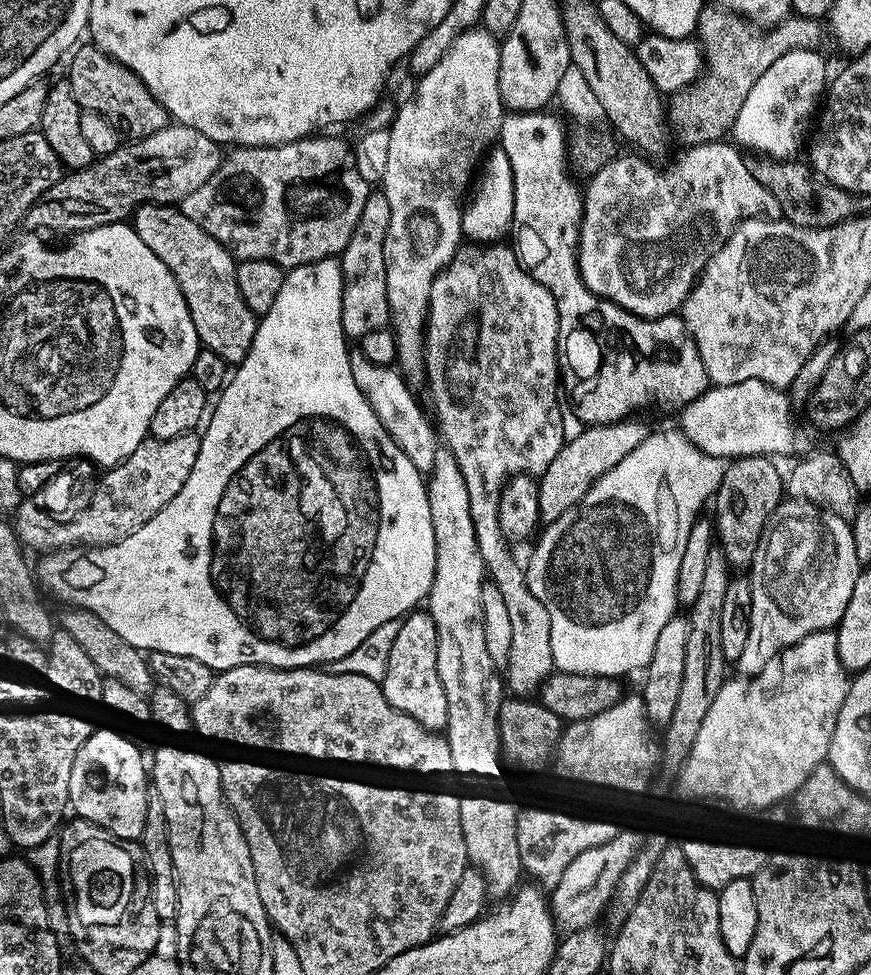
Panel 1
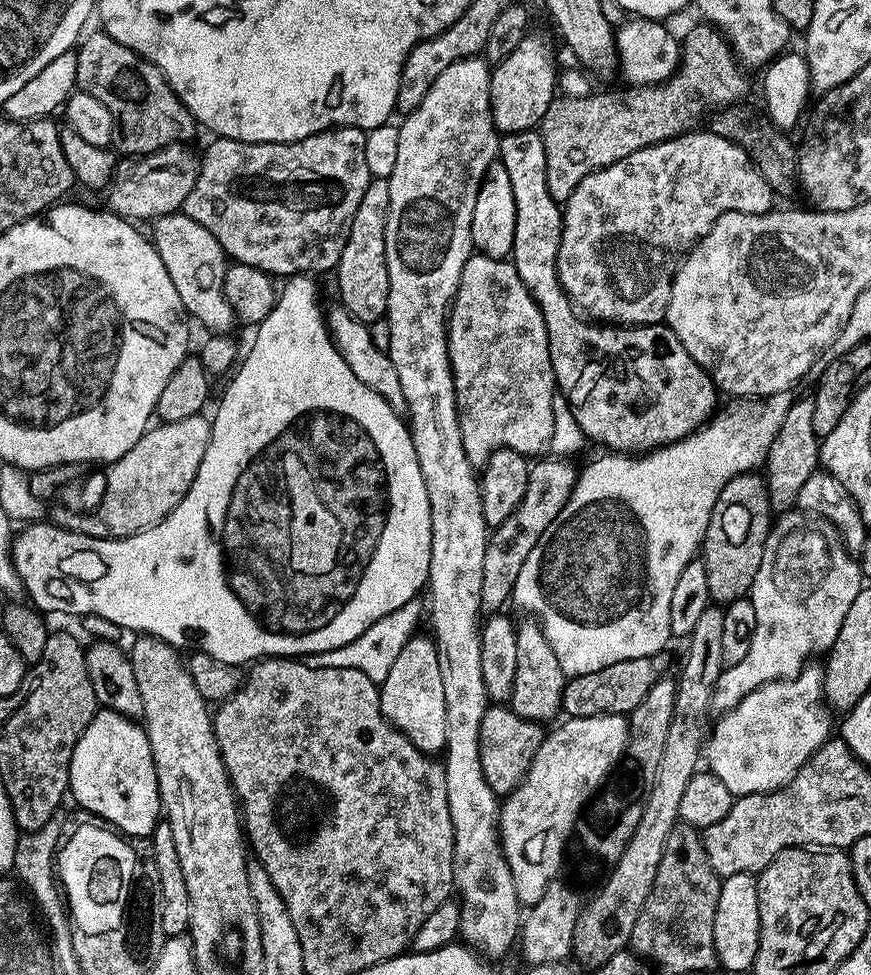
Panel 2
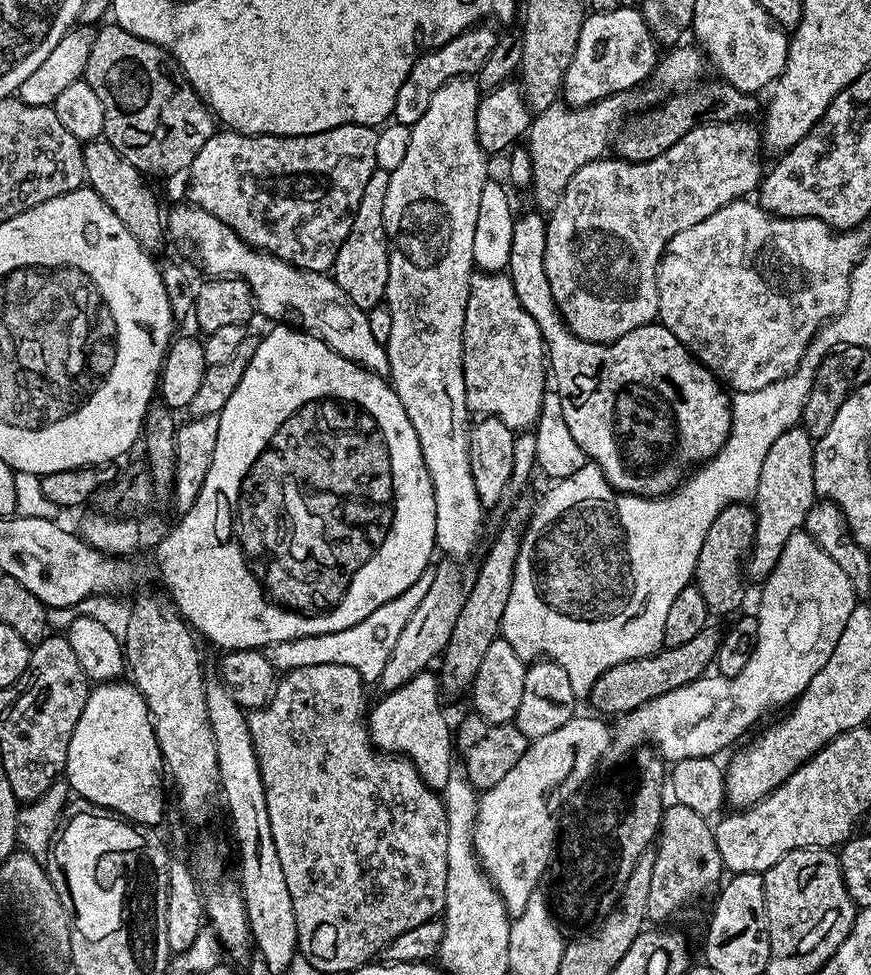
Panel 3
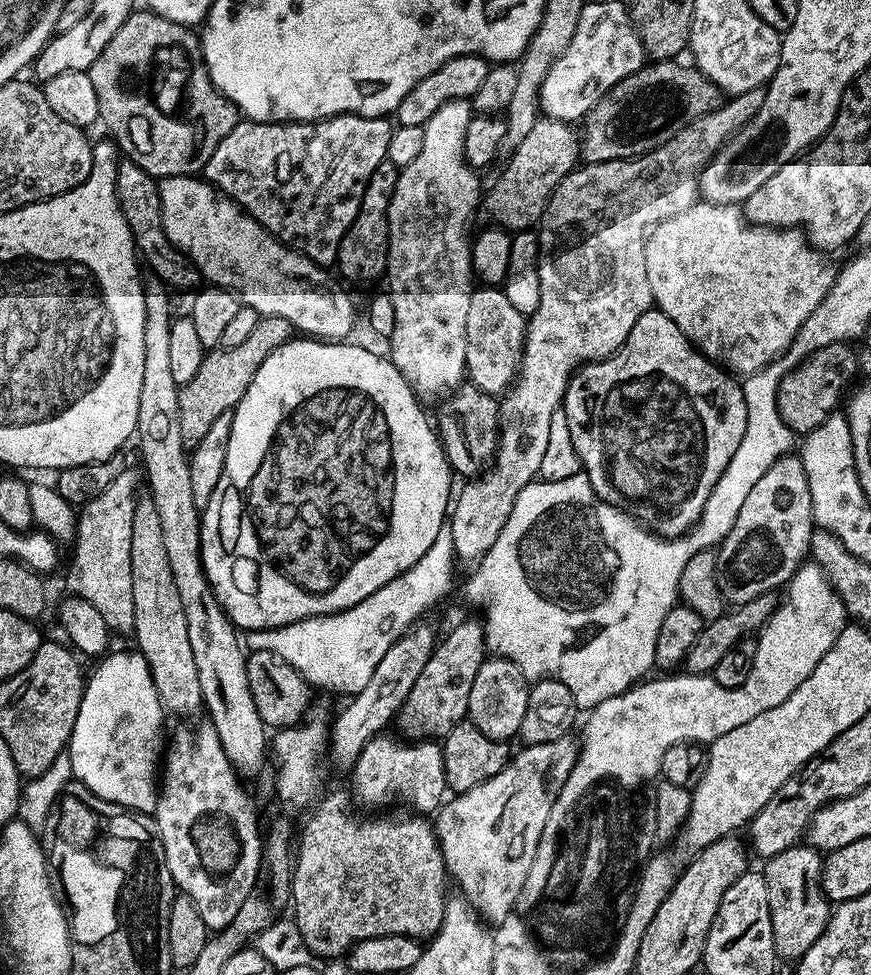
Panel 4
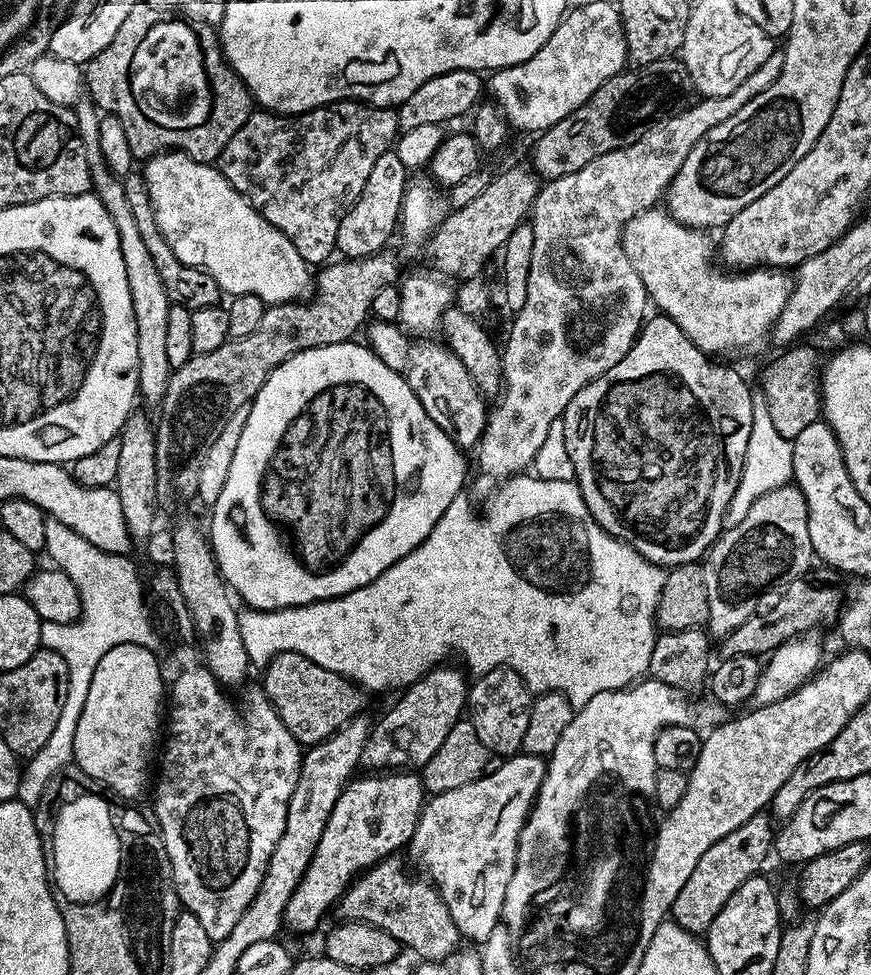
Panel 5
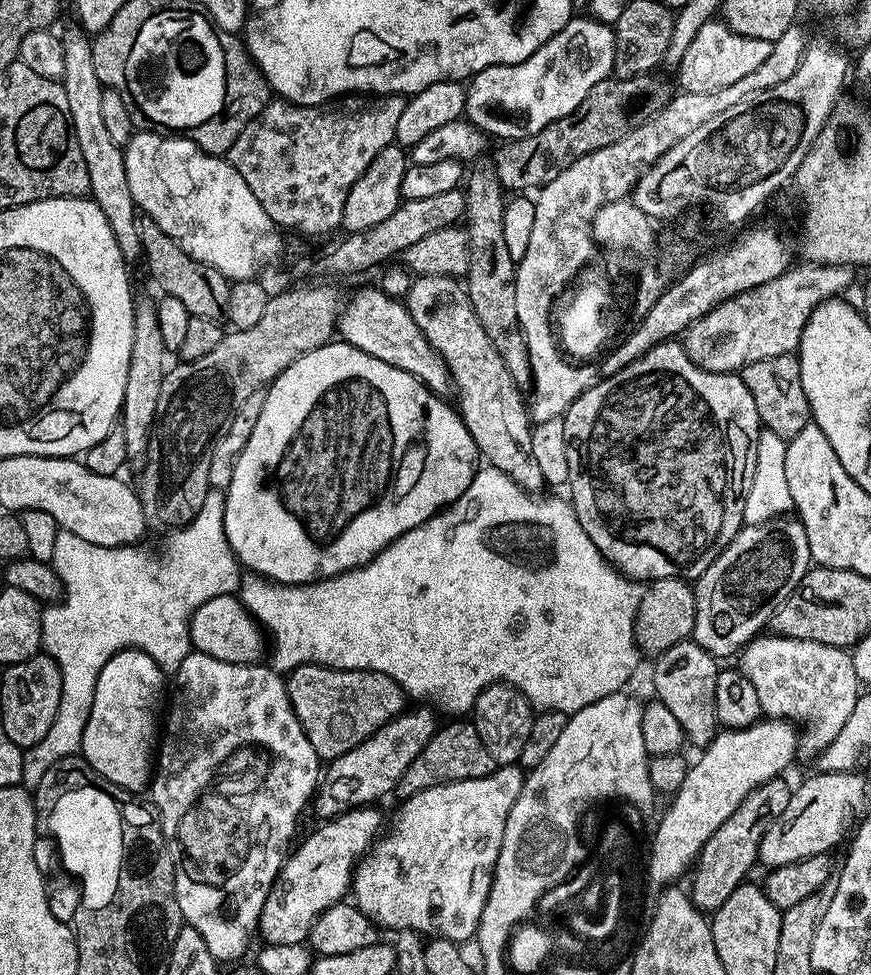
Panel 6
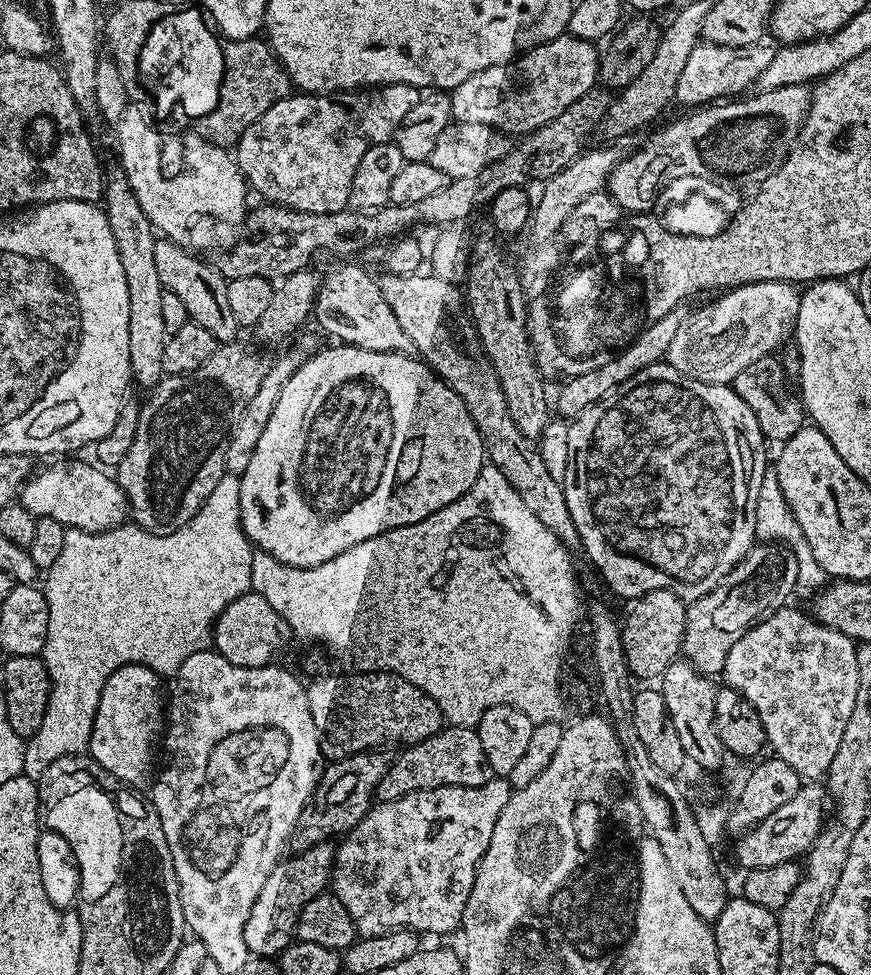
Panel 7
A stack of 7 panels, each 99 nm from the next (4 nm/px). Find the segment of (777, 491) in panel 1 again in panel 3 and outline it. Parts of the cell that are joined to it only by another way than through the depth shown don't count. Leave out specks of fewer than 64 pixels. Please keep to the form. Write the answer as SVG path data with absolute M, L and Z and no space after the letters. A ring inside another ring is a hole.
M737 502L734 504L728 504L725 508L718 514L718 518L714 518L714 522L710 526L710 530L706 530L706 538L702 542L702 546L700 547L700 553L698 554L698 558L696 559L696 571L694 573L694 586L699 590L702 594L702 598L706 602L706 606L708 607L709 613L715 614L716 612L720 616L724 616L727 612L732 612L736 607L739 606L740 603L744 600L744 580L740 577L740 568L742 572L742 565L745 563L746 554L751 553L752 545L756 539L756 514L755 511L747 503Z

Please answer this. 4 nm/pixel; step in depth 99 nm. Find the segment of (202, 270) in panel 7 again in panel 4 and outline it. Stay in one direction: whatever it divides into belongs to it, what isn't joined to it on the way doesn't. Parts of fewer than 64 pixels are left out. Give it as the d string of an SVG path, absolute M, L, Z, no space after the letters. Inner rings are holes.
M124 162L117 170L117 186L114 195L120 203L120 213L123 214L128 228L132 231L132 242L135 251L149 264L151 275L157 276L169 289L177 288L180 292L191 293L202 284L200 271L196 265L189 262L170 242L162 222L162 206L160 205L160 185L157 177L150 175L142 166Z

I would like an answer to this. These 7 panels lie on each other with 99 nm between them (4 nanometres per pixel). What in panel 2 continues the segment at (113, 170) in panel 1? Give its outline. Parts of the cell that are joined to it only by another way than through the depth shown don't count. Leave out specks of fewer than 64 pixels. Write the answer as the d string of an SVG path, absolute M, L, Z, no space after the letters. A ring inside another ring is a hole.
M187 143L171 144L165 148L159 148L156 152L151 152L145 156L134 156L124 158L117 163L111 177L106 185L108 192L107 211L114 213L115 216L123 216L129 222L155 222L159 216L165 216L171 212L181 211L186 202L186 194L194 188L196 173L200 171L200 162L197 153L192 153L188 149Z

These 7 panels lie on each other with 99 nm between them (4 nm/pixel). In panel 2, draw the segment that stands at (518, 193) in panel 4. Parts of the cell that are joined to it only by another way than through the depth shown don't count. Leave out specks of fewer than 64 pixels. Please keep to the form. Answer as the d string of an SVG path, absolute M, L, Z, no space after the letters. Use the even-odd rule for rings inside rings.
M699 23L682 36L680 65L669 80L632 86L624 93L596 90L582 98L560 94L550 102L538 131L546 146L546 186L556 201L568 200L574 194L574 186L586 174L602 170L651 144L699 129L708 111L715 114L745 99L746 72L732 53L731 44L713 24Z

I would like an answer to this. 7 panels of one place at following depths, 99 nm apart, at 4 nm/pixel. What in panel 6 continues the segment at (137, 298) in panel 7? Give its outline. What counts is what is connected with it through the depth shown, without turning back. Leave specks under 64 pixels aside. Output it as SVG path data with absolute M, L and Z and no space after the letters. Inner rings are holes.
M137 303L134 307L134 346L130 352L130 370L126 370L126 390L118 417L118 427L122 434L126 434L126 458L128 464L134 466L133 469L139 470L144 466L152 429L158 419L158 394L162 394L166 374L170 374L177 363L177 353L170 351L166 342L162 342L155 303Z

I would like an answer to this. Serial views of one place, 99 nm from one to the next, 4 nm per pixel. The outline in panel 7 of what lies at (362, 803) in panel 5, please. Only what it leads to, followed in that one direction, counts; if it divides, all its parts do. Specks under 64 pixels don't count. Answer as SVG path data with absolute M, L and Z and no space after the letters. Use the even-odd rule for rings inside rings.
M331 843L316 844L295 853L297 856L281 859L274 866L270 878L266 878L266 886L258 890L258 898L254 898L253 909L246 918L246 946L249 953L256 958L276 958L286 951L294 940L296 923L300 917L302 906L310 902L329 887L332 879L332 863L336 857L336 849Z

